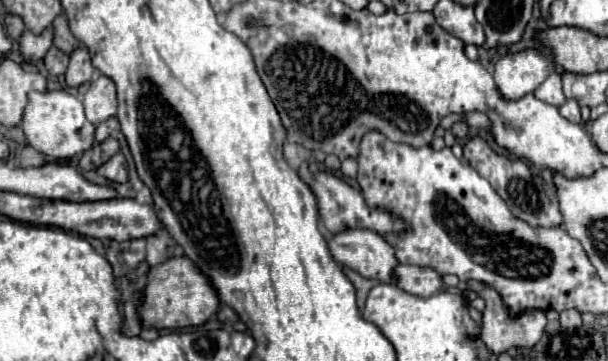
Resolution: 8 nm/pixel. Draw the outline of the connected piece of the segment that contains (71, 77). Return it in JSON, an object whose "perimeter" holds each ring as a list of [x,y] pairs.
{"perimeter":[[[78,47],[70,55],[70,65],[66,71],[66,87],[80,87],[82,83],[90,81],[94,75],[94,67],[90,63],[90,55],[86,47]]]}

